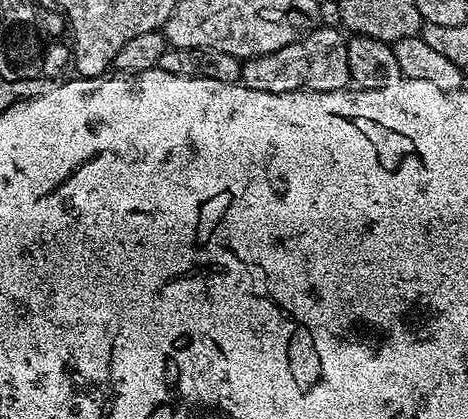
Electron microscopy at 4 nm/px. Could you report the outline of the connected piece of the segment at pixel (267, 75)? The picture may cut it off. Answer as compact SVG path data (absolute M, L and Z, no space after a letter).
M337 27L313 28L280 50L243 59L241 83L252 90L264 90L272 94L331 92L346 88L351 83L346 42L347 37Z

